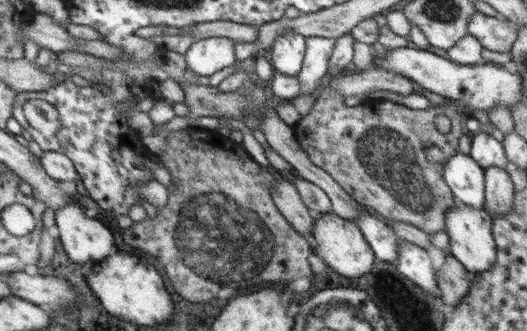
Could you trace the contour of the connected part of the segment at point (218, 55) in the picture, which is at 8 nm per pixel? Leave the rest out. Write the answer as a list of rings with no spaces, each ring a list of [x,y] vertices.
[[[226,37],[196,40],[184,53],[186,67],[204,81],[225,67],[235,64],[234,41]]]

